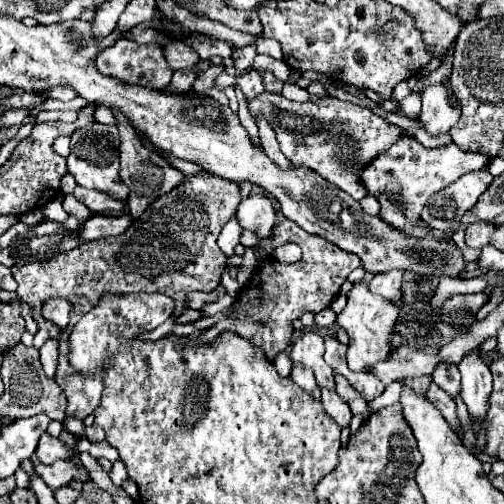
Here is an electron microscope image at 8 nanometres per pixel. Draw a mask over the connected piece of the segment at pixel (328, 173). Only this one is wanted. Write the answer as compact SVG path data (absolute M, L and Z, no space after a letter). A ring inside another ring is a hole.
M264 91L260 97L248 101L248 107L254 117L258 117L258 115L266 117L266 121L276 131L280 149L294 165L306 165L308 169L316 171L326 181L334 183L338 189L346 191L356 201L360 201L366 195L366 189L360 185L360 169L364 169L364 165L368 165L368 161L374 161L380 153L384 153L384 149L390 149L390 145L394 145L400 137L400 127L374 115L370 109L364 109L364 107L348 103L348 101L332 99L332 97L320 97L320 101L316 101L316 103L312 103L312 101L294 103L282 95Z

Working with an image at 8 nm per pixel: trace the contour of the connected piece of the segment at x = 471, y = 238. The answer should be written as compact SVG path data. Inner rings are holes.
M484 221L468 225L468 229L466 229L466 233L468 233L468 245L474 247L474 249L480 249L480 247L488 245L490 243L490 235L492 235L494 229L496 227L492 223L484 223Z

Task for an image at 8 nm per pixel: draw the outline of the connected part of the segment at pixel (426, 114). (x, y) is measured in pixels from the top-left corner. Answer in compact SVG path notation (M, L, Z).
M442 83L428 87L422 95L420 121L430 135L446 133L460 119L460 109L452 107L448 101L448 91Z

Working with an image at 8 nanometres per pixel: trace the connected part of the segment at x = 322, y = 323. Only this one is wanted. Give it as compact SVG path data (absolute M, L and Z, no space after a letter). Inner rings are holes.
M328 307L328 309L324 309L324 311L320 311L318 315L316 315L316 325L318 327L334 327L336 325L336 313Z

